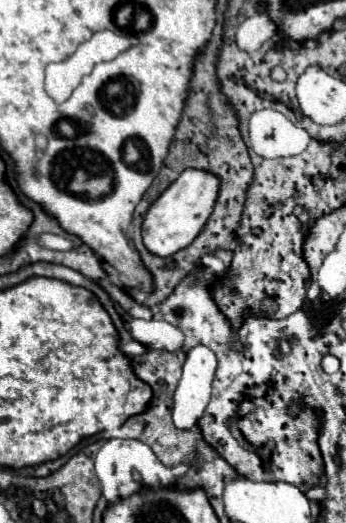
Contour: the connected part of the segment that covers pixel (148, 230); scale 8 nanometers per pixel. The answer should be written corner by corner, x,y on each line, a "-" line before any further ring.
185,170
145,212
141,226
145,248
155,256
167,258
189,246
201,232
201,226
205,226
205,218
213,212
213,198
217,198
217,178
203,170

